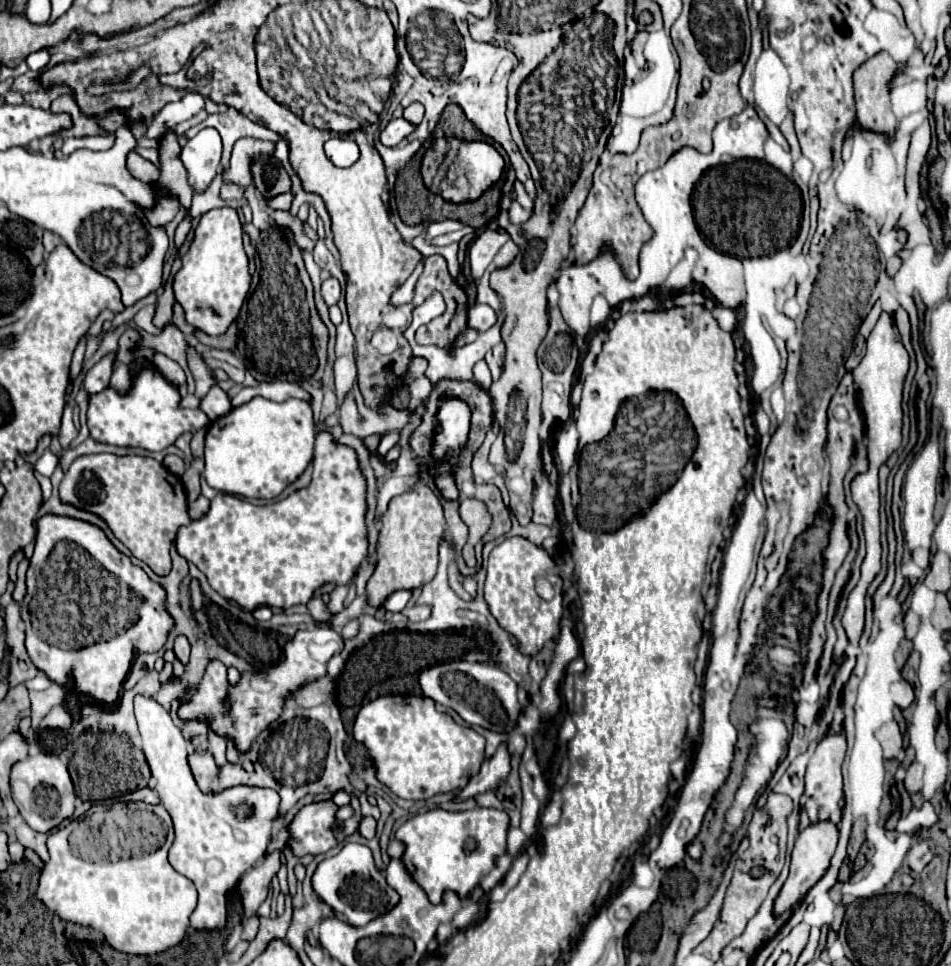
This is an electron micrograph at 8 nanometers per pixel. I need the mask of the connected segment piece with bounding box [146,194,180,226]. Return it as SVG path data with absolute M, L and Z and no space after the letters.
M160 194L156 208L150 210L150 212L146 212L146 214L148 214L148 220L150 220L152 224L164 226L164 222L170 222L170 220L174 218L174 214L178 212L178 208L180 208L180 204L178 204L176 198L170 198L170 196Z

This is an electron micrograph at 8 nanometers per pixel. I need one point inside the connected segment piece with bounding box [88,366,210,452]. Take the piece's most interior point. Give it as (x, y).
(148, 416)

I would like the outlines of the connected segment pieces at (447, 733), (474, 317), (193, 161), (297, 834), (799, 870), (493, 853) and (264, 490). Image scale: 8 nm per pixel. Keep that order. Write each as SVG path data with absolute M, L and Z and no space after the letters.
M382 696L372 700L358 712L352 734L370 750L378 780L400 798L426 800L440 792L462 790L484 762L484 738L472 728L458 726L450 716L436 712L435 702L425 696Z
M474 304L468 310L468 326L474 328L476 332L484 332L496 324L496 314L490 306L486 304Z
M214 128L200 130L194 138L186 142L186 146L182 146L180 160L184 162L188 170L188 182L196 192L208 188L208 184L216 176L220 154L222 154L222 140Z
M320 800L302 806L288 824L286 848L292 850L296 858L308 854L316 856L336 848L339 843L336 834L340 832L336 810L338 806L332 800Z
M830 820L814 822L798 834L794 850L792 850L792 864L790 864L788 880L784 882L784 888L780 892L780 900L776 900L776 912L790 914L790 908L794 904L798 904L806 896L806 892L820 880L820 876L826 872L830 858L836 850L836 842L838 842L838 826Z
M474 808L466 812L428 810L406 820L396 838L406 846L402 862L412 878L424 888L432 904L442 902L446 890L456 892L462 900L480 884L480 880L496 866L496 858L506 852L508 814L494 808Z
M252 398L250 402L232 408L226 416L214 420L206 432L206 468L204 478L210 488L244 498L276 498L290 482L294 482L308 462L314 458L314 420L312 408L306 400L290 398L286 402L272 402L266 398Z

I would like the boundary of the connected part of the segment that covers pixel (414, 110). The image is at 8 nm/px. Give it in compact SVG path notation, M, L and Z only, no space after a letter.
M419 102L412 103L403 110L403 117L412 124L420 124L424 116L424 107Z

